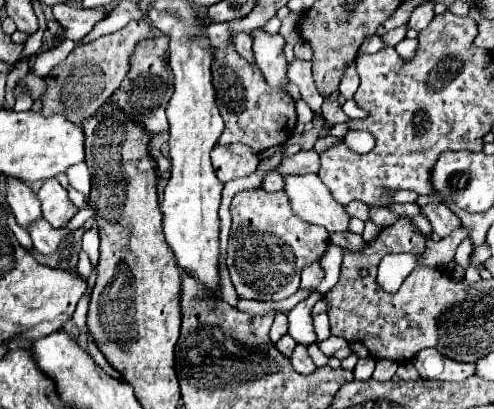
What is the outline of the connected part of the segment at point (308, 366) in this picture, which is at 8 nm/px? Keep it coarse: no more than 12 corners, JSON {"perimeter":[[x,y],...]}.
{"perimeter":[[306,345],[294,347],[290,363],[302,375],[316,365],[306,353]]}

